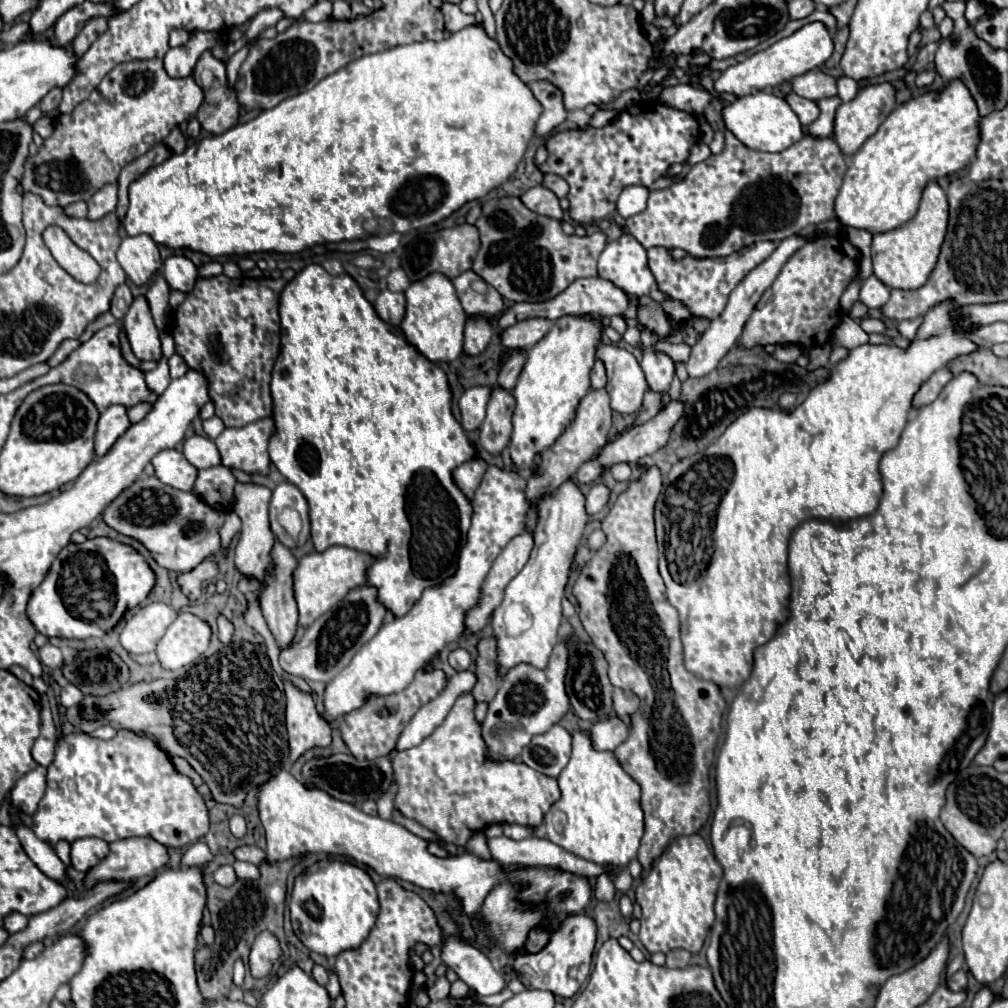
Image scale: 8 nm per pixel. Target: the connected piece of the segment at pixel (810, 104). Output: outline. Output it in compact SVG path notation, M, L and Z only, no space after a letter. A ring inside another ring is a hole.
M788 94L786 96L786 102L790 104L790 108L798 114L798 118L800 118L800 122L804 124L804 126L808 126L808 124L812 124L818 116L820 116L820 110L818 110L818 104L814 102L814 100L806 100L806 98L800 98L798 94Z

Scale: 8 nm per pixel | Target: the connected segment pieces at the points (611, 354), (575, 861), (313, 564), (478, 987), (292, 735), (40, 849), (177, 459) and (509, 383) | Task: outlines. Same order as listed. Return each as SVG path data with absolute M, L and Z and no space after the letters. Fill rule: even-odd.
M598 344L596 358L606 366L610 404L620 414L636 414L646 392L646 380L638 360L614 344Z
M500 836L488 839L487 845L490 848L490 854L502 866L550 866L550 868L562 868L586 878L598 878L600 874L608 872L608 866L600 866L596 862L578 858L576 854L564 852L564 848L538 836L530 836L522 842Z
M330 546L326 552L310 552L300 558L294 570L294 598L298 604L298 626L308 628L316 618L336 606L348 590L362 586L366 580L366 568L370 566L372 558L368 554L356 552L346 546Z
M448 938L442 946L442 960L478 996L492 996L506 988L506 980L496 972L482 950L458 938Z
M290 680L284 682L286 694L286 728L290 744L290 760L314 746L330 744L330 724L318 714L314 700L308 692L298 690Z
M22 824L18 826L16 834L18 834L18 840L20 840L26 856L38 866L38 870L42 874L46 874L48 878L52 878L56 882L62 882L66 878L66 864L56 856L54 848L50 844L38 840L34 836L34 832Z
M178 448L158 452L152 460L152 466L156 470L156 478L176 490L190 490L194 486L198 470L184 458Z
M512 352L512 356L506 360L506 364L502 366L502 370L500 370L500 374L498 374L498 388L504 388L504 390L512 390L514 388L514 384L516 384L516 378L518 378L518 374L520 374L520 370L522 370L522 366L524 366L524 360L526 360L526 356L524 356L524 352Z

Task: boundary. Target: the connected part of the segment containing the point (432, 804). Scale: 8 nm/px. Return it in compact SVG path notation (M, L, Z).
M472 694L460 696L450 714L446 716L446 720L422 744L398 752L392 764L394 764L394 778L400 784L394 802L396 810L436 832L442 842L452 842L456 846L464 846L466 840L476 830L484 830L484 826L494 822L498 824L510 822L536 828L542 824L542 818L550 810L550 806L560 798L556 796L554 778L548 778L522 762L490 762L484 758L484 740L480 736L480 726L474 720Z

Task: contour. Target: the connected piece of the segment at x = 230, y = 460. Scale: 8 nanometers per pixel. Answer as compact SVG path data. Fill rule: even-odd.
M272 418L256 420L242 428L226 428L214 442L222 456L222 466L236 468L246 474L270 472L268 440L274 436L276 426Z

